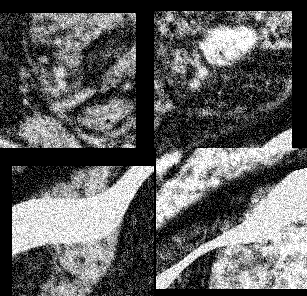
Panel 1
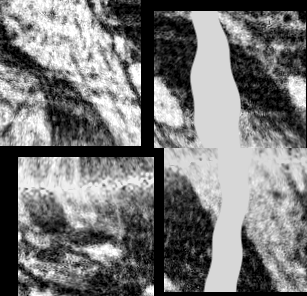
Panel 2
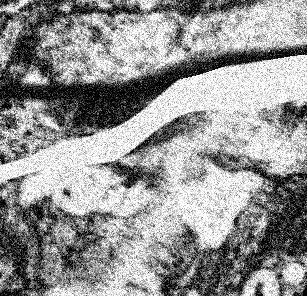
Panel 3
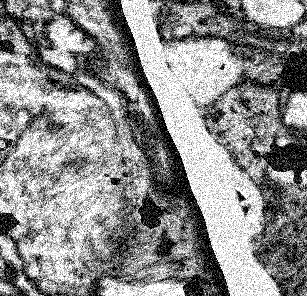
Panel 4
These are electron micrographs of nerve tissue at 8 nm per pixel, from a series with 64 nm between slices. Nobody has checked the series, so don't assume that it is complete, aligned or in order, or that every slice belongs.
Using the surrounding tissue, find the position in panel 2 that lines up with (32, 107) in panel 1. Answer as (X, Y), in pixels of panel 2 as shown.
(124, 257)

